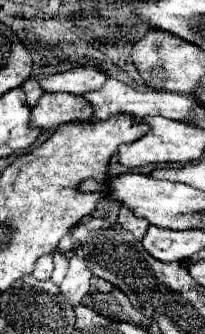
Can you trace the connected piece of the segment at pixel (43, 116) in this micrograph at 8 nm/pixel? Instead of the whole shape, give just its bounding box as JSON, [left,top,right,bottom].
[30,94,92,132]

